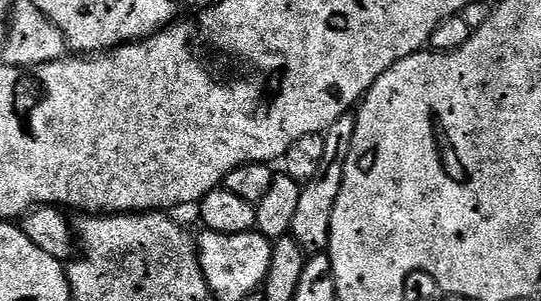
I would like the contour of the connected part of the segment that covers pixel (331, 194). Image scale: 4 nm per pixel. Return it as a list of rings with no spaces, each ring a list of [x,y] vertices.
[[[349,112],[333,127],[326,131],[327,146],[325,147],[325,162],[319,174],[306,182],[301,191],[301,204],[297,207],[297,215],[293,218],[293,227],[290,236],[294,237],[304,249],[308,251],[323,251],[331,243],[331,212],[335,206],[337,195],[341,195],[341,183],[343,182],[343,162],[349,159],[349,151],[355,134],[356,114]]]

